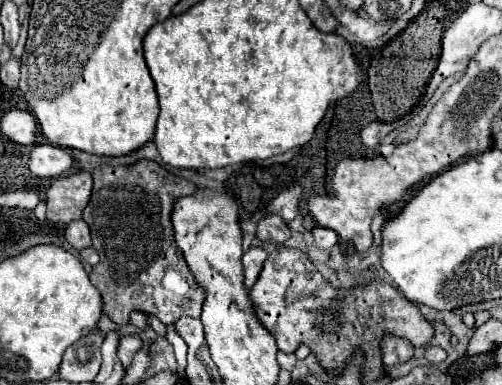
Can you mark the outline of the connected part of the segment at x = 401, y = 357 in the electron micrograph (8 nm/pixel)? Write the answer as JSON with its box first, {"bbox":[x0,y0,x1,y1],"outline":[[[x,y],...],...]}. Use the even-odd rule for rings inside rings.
{"bbox":[381,334,413,368],"outline":[[[387,334],[381,340],[381,360],[385,368],[393,368],[397,364],[407,362],[413,356],[413,344],[407,342],[405,338]]]}

